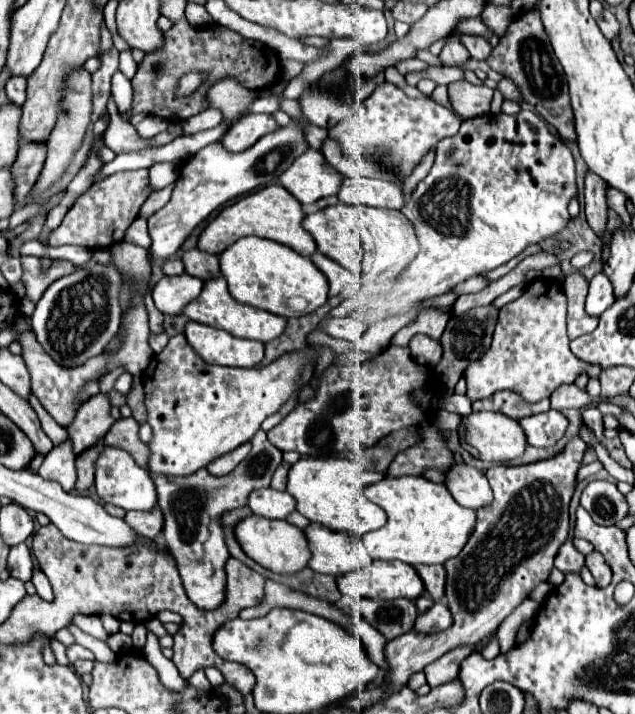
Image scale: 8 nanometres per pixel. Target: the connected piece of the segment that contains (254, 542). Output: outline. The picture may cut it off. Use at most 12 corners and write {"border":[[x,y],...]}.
{"border":[[251,515],[239,545],[273,573],[299,573],[311,559],[303,529]]}

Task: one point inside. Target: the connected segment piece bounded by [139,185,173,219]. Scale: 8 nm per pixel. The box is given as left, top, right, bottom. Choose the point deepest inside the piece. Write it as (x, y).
(156, 200)

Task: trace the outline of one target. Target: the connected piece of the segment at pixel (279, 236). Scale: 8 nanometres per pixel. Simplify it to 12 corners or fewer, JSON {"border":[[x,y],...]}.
{"border":[[279,183],[225,207],[199,249],[257,235],[311,257],[303,205]]}

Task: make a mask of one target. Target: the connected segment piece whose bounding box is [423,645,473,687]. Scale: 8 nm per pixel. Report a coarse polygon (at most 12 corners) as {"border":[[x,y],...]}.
{"border":[[471,645],[453,649],[423,669],[431,687],[453,681]]}

